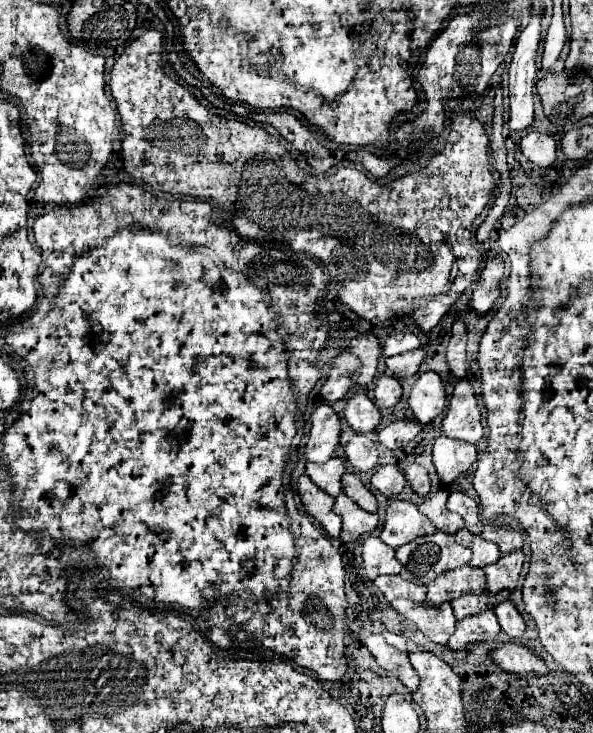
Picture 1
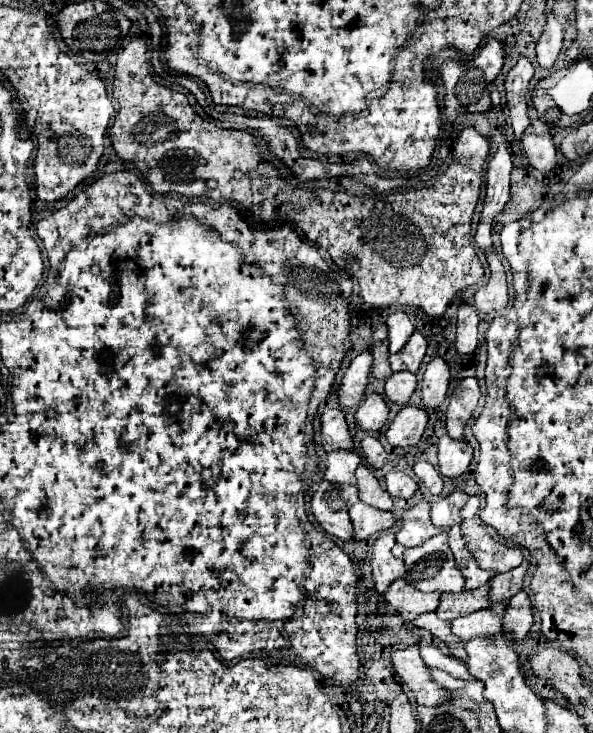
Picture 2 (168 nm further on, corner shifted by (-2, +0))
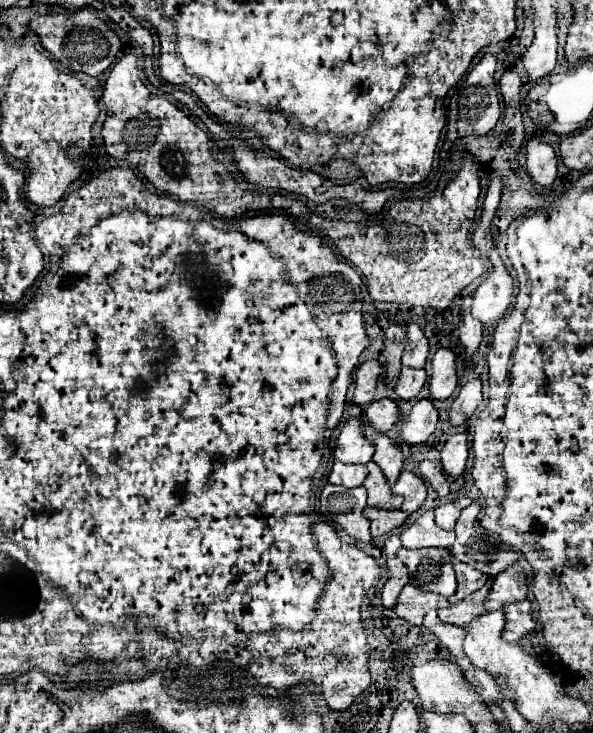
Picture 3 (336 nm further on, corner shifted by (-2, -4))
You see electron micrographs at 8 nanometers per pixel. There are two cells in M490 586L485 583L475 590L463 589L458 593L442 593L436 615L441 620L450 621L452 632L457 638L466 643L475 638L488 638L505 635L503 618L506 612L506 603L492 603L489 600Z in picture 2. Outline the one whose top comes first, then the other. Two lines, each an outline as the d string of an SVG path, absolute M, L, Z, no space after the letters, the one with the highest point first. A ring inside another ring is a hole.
M485 583L475 590L463 589L458 593L442 593L436 615L441 620L453 621L460 616L467 616L476 610L491 607L489 600L490 586Z
M492 603L491 607L476 610L467 616L450 621L452 632L464 643L480 637L505 635L503 624L505 612L506 603Z

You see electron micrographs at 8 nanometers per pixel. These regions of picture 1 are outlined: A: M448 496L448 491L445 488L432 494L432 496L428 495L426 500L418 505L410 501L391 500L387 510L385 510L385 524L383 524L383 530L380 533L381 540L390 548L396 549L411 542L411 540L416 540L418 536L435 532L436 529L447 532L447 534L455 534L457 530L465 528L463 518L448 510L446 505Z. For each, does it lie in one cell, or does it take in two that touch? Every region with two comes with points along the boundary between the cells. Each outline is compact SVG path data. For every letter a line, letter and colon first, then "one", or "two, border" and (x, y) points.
A: two, border (418, 505), (417, 508), (436, 528)

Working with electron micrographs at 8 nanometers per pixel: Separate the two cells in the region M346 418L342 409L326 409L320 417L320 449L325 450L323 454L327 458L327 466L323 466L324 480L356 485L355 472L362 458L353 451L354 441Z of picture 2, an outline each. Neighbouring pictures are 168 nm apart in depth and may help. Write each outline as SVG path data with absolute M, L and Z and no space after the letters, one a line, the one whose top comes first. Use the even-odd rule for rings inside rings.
M342 409L323 411L320 422L320 449L325 450L323 454L333 451L353 451L354 441L349 433L349 422Z
M333 451L324 457L327 458L327 466L323 466L324 480L336 484L356 485L355 472L362 458L355 451Z

